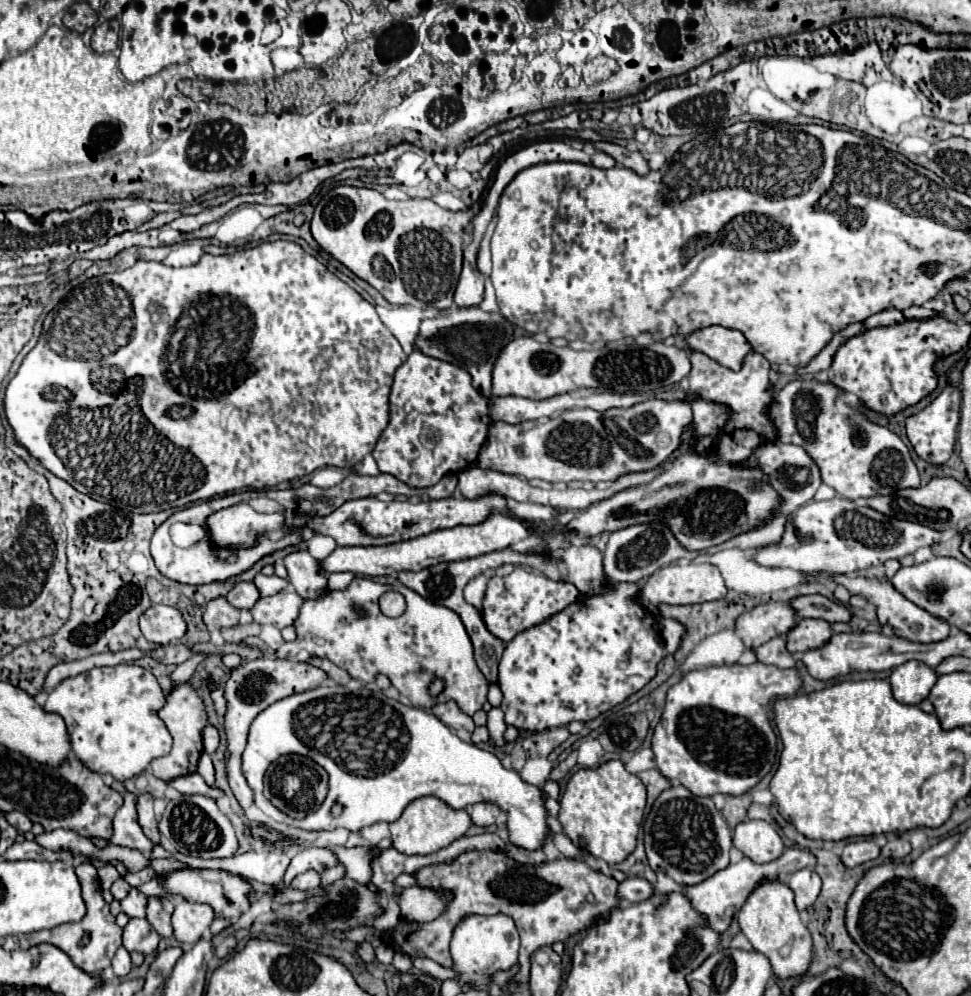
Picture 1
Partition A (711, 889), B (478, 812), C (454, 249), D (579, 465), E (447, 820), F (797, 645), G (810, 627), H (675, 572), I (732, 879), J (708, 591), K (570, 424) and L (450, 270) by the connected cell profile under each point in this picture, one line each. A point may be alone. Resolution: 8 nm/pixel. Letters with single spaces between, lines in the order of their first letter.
A I
B
C L
D K
E
F G
H J

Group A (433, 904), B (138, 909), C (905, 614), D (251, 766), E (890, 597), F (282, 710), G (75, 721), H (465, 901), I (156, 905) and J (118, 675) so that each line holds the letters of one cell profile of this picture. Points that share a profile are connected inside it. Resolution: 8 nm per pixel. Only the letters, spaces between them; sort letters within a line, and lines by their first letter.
A
B
C E
D F
G J
H
I

